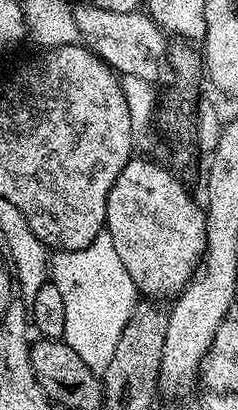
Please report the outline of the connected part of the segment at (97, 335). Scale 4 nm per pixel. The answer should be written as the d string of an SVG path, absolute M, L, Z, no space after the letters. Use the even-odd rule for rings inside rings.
M106 231L99 232L89 246L81 250L59 250L49 260L49 280L57 286L61 298L65 301L65 330L62 341L70 346L75 353L97 373L109 366L113 359L113 349L121 339L121 330L125 330L125 322L129 322L129 314L133 314L137 303L137 293L133 278L129 278L129 270L121 262L121 254L113 246L113 238L109 238Z

